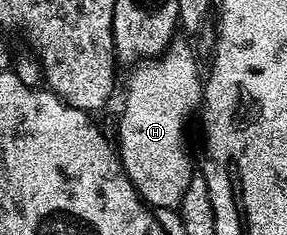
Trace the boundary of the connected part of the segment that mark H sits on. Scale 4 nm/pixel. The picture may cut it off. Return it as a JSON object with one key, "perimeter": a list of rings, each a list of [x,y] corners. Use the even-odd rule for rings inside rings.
{"perimeter":[[[167,55],[162,59],[140,61],[130,73],[127,98],[123,101],[123,114],[119,117],[117,140],[123,172],[148,206],[156,210],[174,210],[193,176],[191,161],[183,146],[183,128],[191,112],[195,108],[198,110],[203,100],[199,65],[195,61],[174,61],[171,55]]]}

